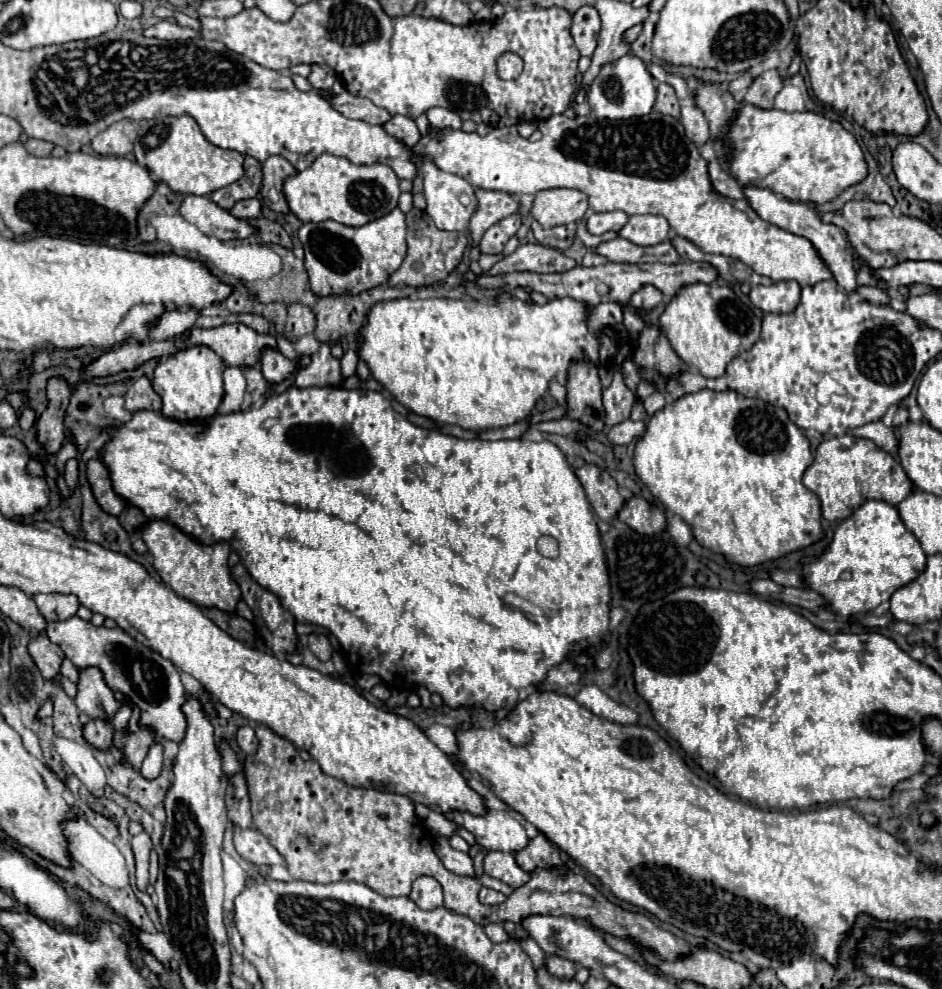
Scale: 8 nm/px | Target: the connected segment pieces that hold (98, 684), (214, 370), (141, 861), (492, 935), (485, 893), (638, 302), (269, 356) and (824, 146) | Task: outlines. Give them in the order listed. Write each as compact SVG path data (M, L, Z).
M94 666L80 670L74 702L78 710L90 718L112 718L120 708L120 702L116 702L112 688L104 680L104 674Z
M192 346L188 350L180 350L176 356L160 360L160 364L154 370L152 386L164 402L162 416L176 422L210 420L218 412L218 406L224 396L222 372L224 372L224 364L206 346Z
M146 832L134 836L132 850L136 856L136 886L140 890L146 890L146 886L148 886L148 854L152 850L152 838Z
M488 924L488 926L484 928L484 932L486 932L486 936L488 936L492 942L508 942L508 940L514 940L512 936L506 934L506 930L502 928L502 924Z
M482 888L482 890L480 890L480 902L482 902L482 904L496 906L496 904L500 904L500 902L504 902L504 900L506 900L506 896L504 896L502 892L496 892L496 890L492 890L492 888Z
M642 286L630 300L630 308L646 308L646 310L652 310L654 306L658 306L662 302L662 292L656 288L656 286Z
M264 350L262 354L262 374L268 384L280 384L290 378L296 370L296 362L284 358L278 350Z
M744 104L726 138L734 146L728 164L738 184L770 188L788 200L826 204L868 176L864 152L856 138L838 122L814 112L762 110Z

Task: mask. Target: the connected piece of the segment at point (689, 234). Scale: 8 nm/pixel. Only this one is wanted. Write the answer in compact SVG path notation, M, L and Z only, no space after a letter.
M650 112L642 118L630 120L600 120L596 116L576 116L574 120L564 114L550 116L540 122L542 138L530 142L518 134L514 126L494 128L486 136L462 130L440 130L440 136L422 136L414 152L430 156L438 168L468 180L474 188L502 190L508 194L536 194L548 188L576 188L590 200L590 208L596 212L622 210L632 214L658 214L664 216L670 228L710 254L724 254L742 260L760 276L778 280L796 280L800 286L814 286L822 280L832 280L832 272L818 256L810 240L786 232L778 226L764 222L750 206L748 200L732 200L712 190L706 160L700 156L696 144L684 134L684 126L666 114Z

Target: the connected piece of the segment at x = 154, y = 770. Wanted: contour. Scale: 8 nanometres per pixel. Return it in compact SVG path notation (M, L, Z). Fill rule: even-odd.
M154 744L154 746L150 748L150 752L148 752L148 756L146 756L144 762L142 762L140 774L142 774L146 780L154 780L154 778L160 776L162 764L164 764L164 760L162 760L162 746L160 746L160 744Z

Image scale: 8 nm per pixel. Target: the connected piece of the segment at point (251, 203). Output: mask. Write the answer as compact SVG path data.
M250 198L250 200L244 200L244 202L238 202L232 210L230 210L236 218L242 218L242 220L254 220L254 218L262 218L262 204L260 200L256 198Z

